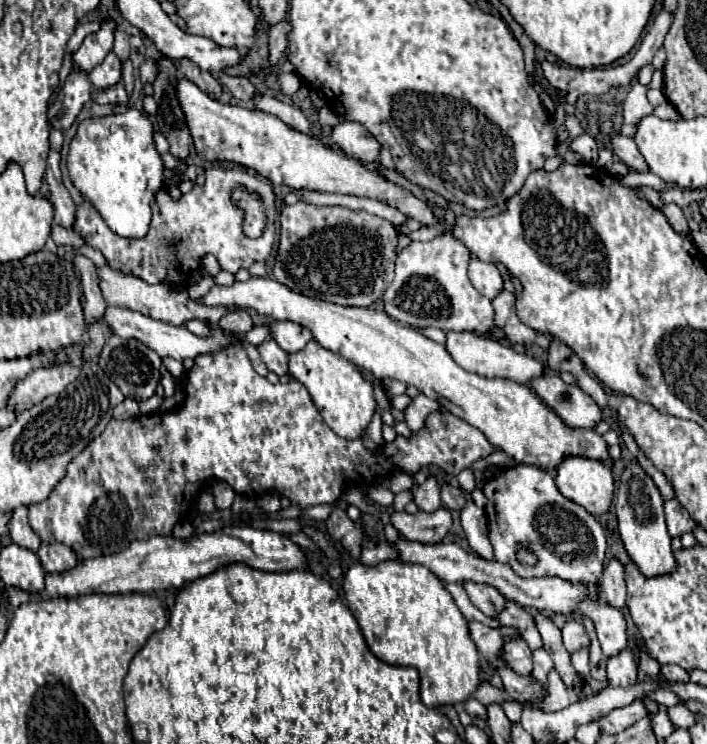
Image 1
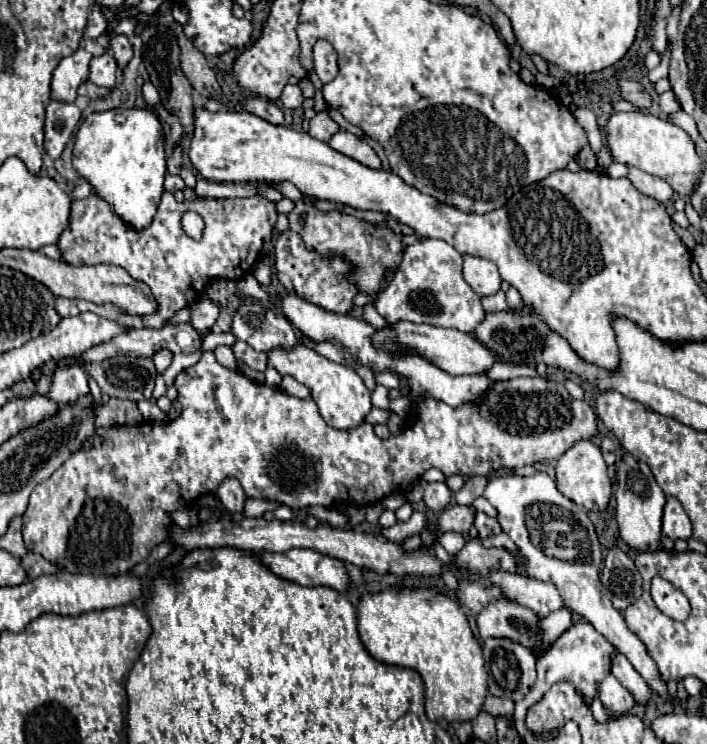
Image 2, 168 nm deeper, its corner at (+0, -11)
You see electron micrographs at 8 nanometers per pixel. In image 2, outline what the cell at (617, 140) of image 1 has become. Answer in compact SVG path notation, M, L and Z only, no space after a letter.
M630 167L628 179L630 179L630 181L634 183L634 187L636 187L642 195L646 195L646 197L652 197L652 199L656 199L656 201L660 201L660 203L668 203L668 201L674 199L672 187L670 187L664 179L660 179L660 177L654 177L654 175L650 175L650 173L642 173L642 171L636 169L636 167Z

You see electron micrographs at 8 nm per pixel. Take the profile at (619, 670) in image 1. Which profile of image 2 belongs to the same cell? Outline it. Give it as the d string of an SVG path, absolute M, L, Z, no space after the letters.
M608 675L600 687L600 701L602 705L614 713L614 715L624 715L628 711L632 711L632 707L636 705L634 697L618 683L618 679L614 675Z

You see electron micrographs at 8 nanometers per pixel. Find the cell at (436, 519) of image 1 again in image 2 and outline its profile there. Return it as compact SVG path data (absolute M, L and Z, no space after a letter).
M452 505L440 515L438 527L442 531L458 531L462 535L468 535L470 525L474 523L474 515L476 511L472 505Z

